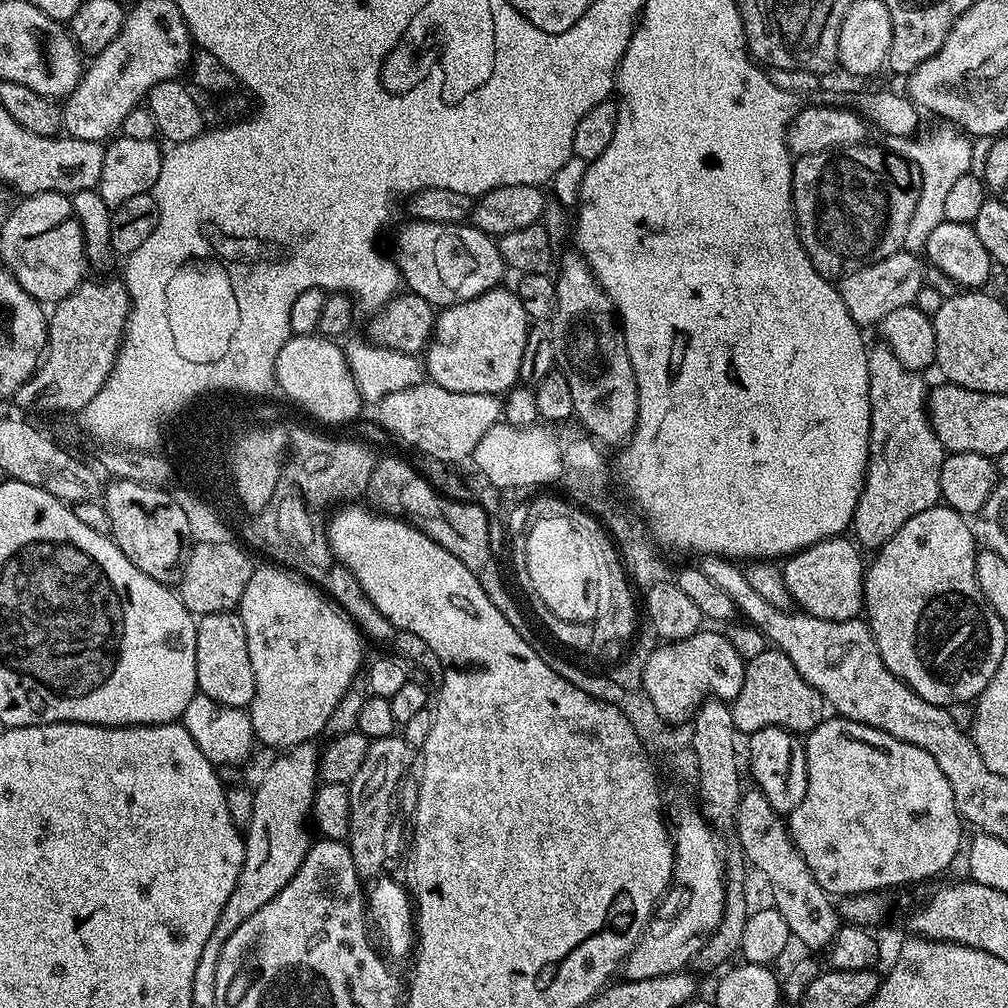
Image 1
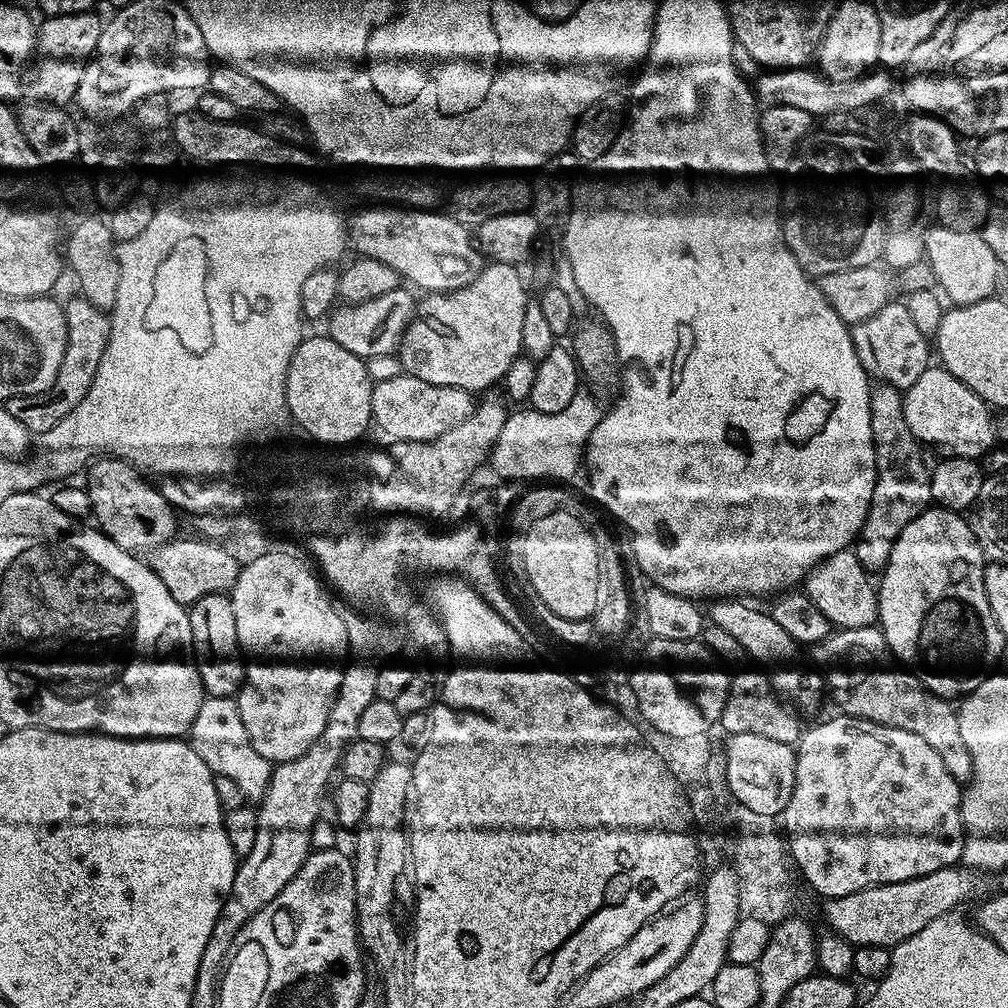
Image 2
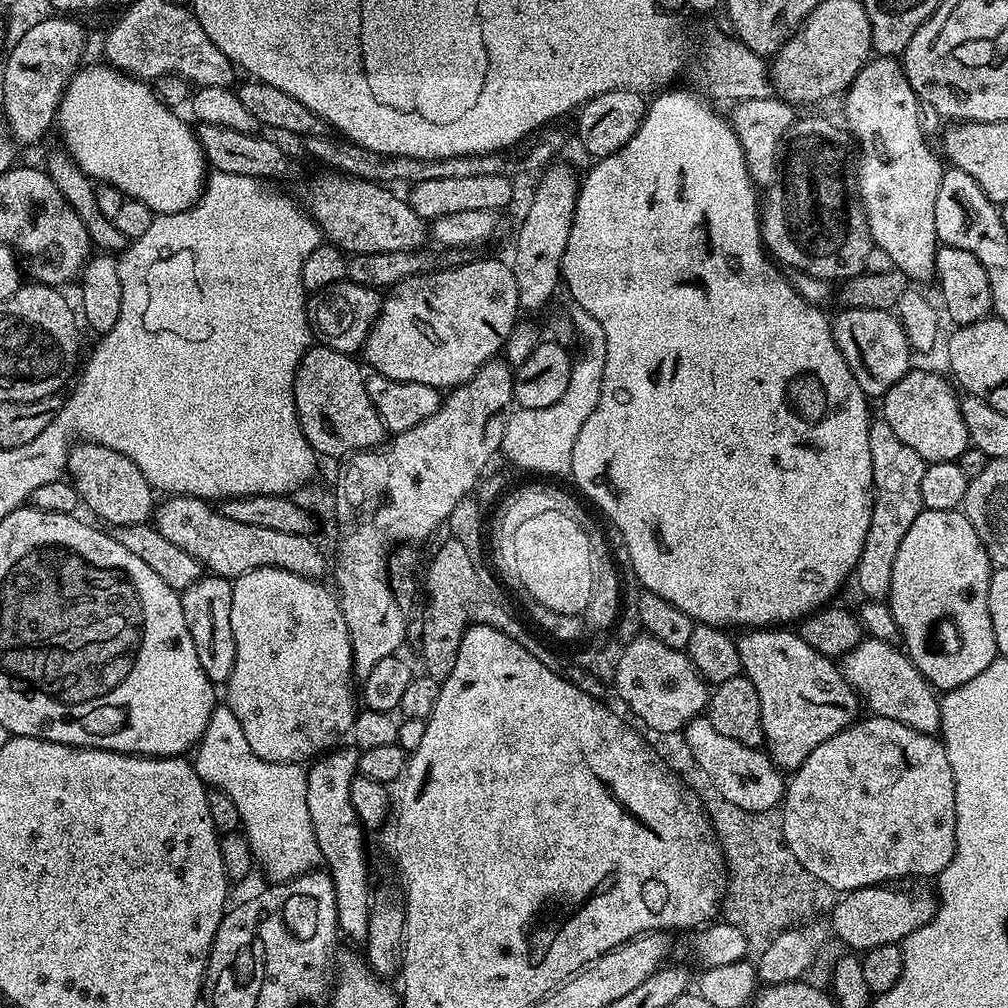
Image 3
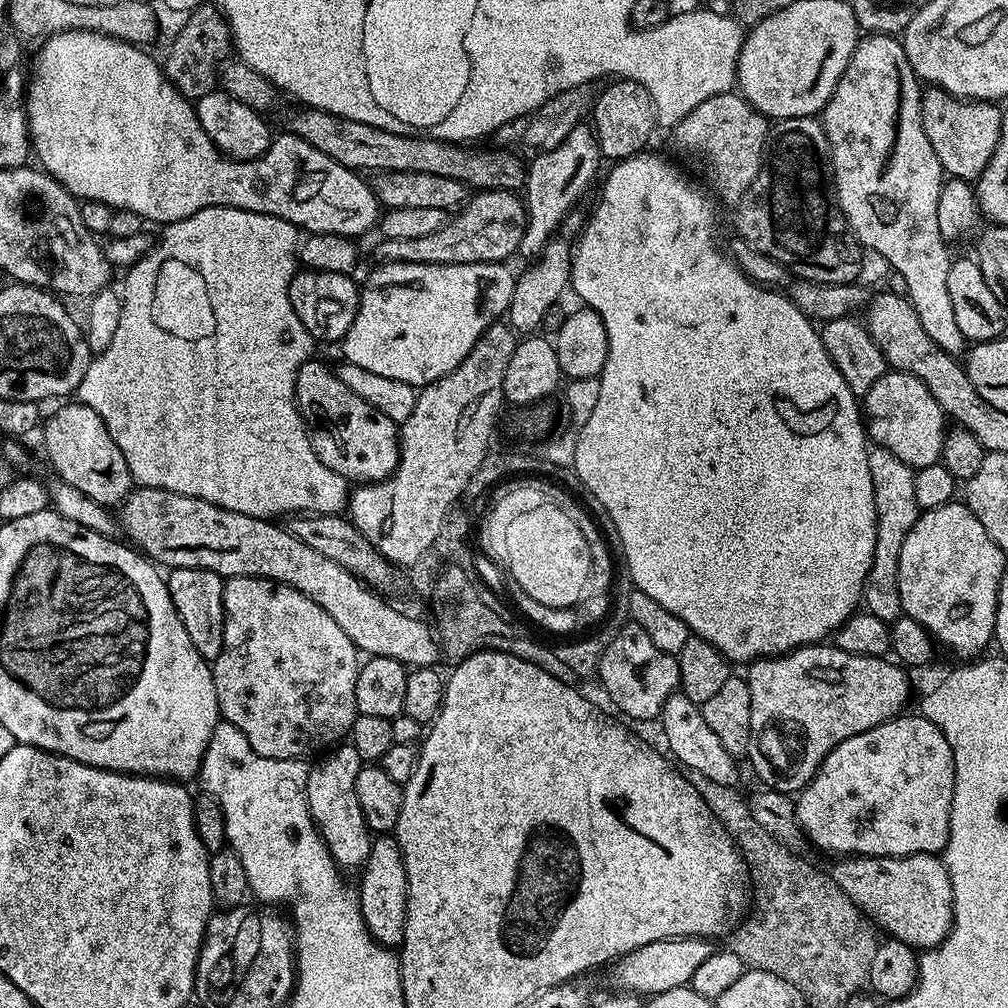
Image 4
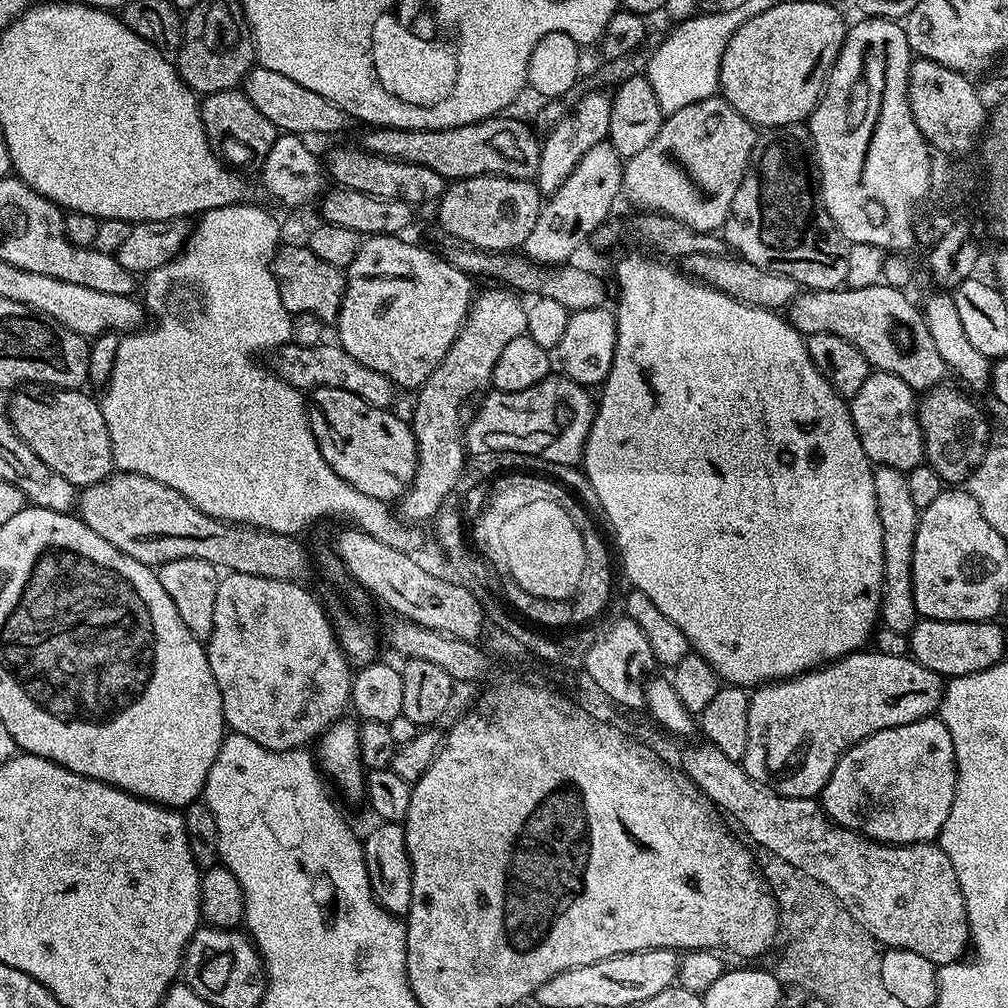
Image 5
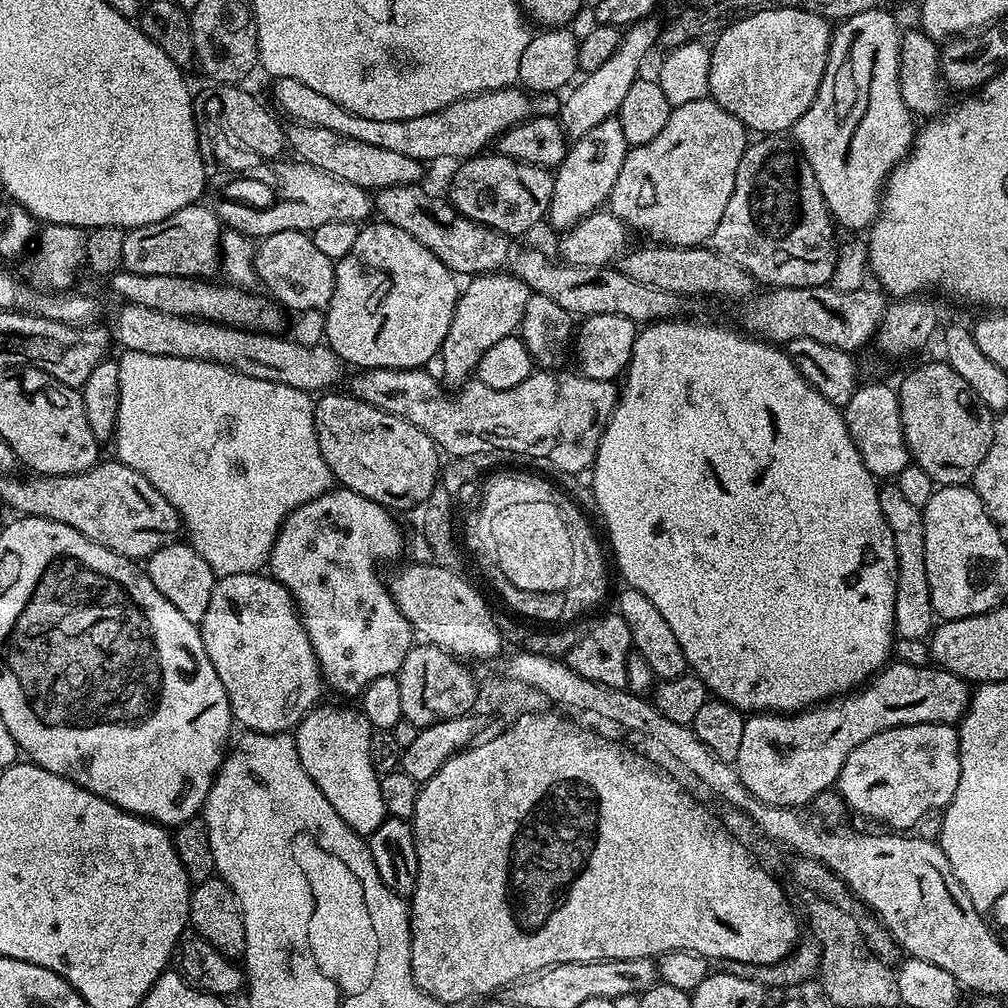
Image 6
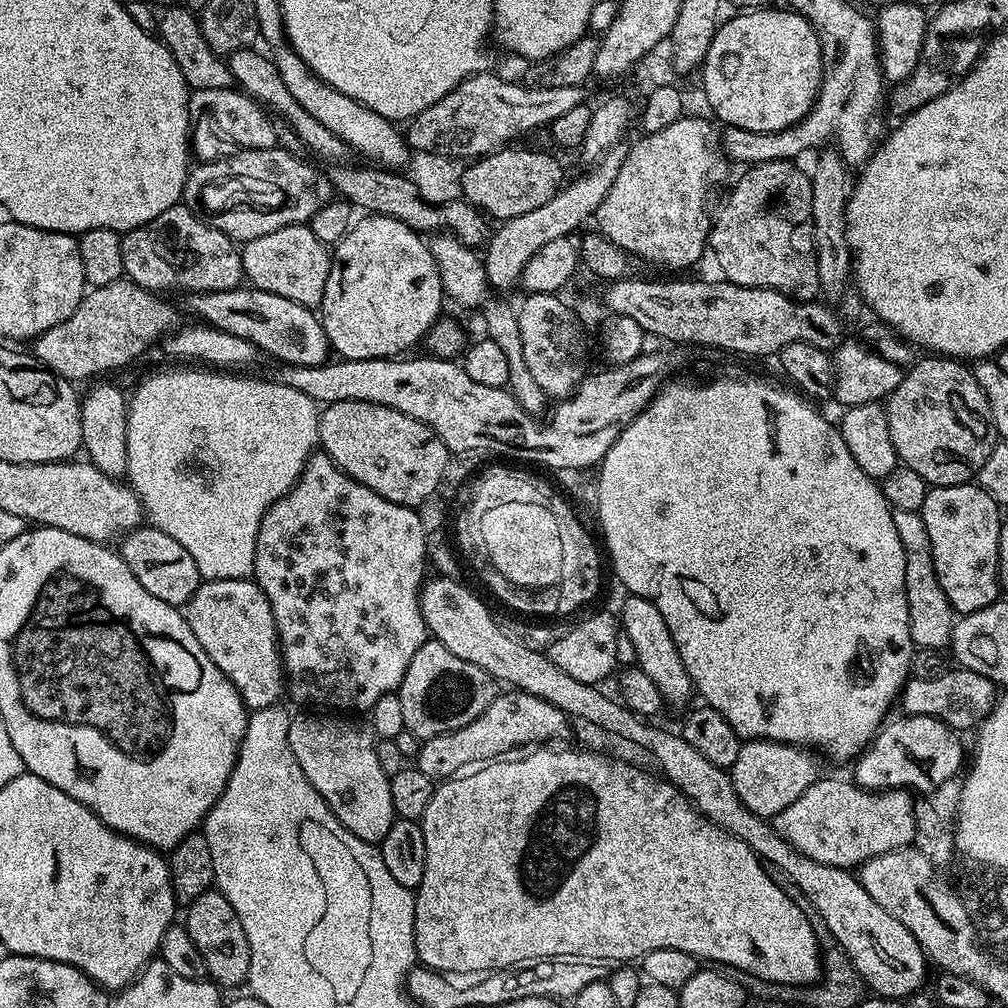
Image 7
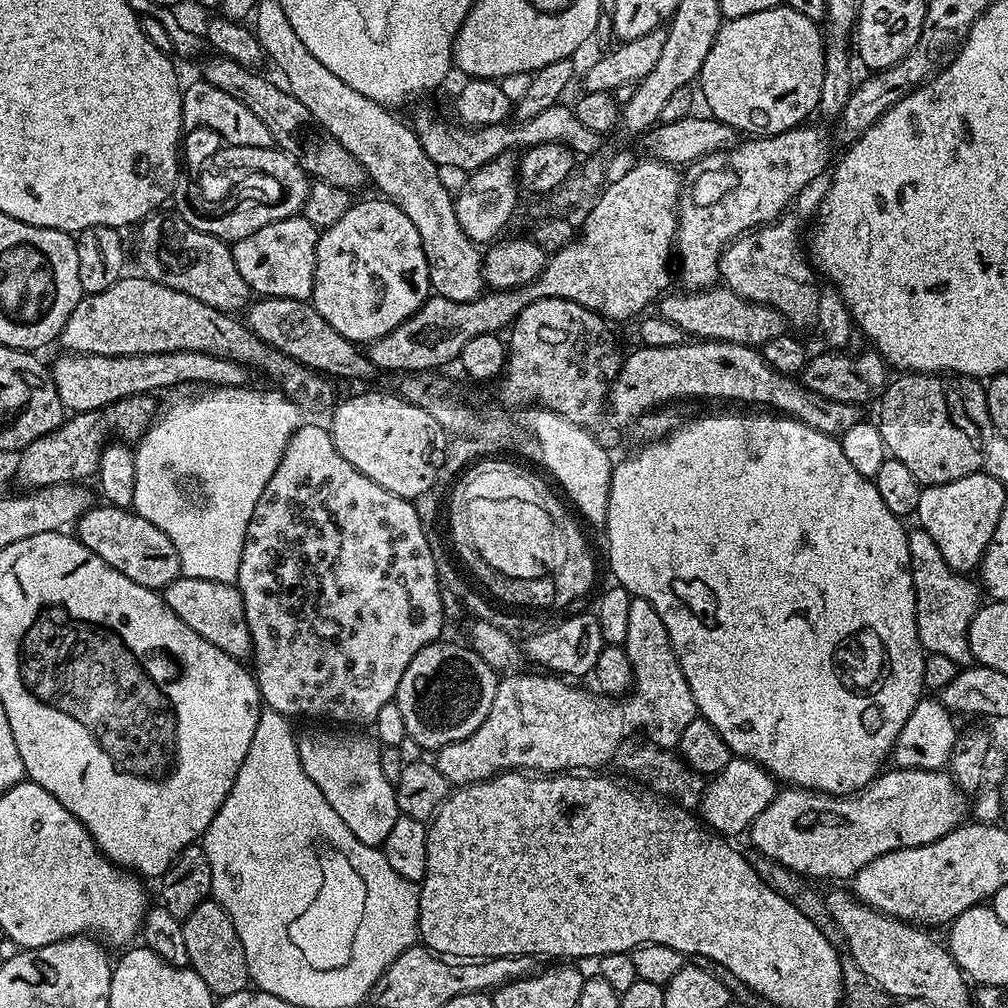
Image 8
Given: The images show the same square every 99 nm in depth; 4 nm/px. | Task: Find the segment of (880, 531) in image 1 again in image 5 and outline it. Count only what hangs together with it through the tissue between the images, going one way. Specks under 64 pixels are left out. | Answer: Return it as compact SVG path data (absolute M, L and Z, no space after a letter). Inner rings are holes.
M876 466L872 469L874 478L874 502L878 502L878 522L882 522L882 550L884 551L884 585L880 599L879 623L890 630L911 633L918 619L914 606L914 590L912 589L912 563L914 562L914 538L918 530L920 512L910 498L910 485L906 483L908 474L902 470L894 470L890 466Z

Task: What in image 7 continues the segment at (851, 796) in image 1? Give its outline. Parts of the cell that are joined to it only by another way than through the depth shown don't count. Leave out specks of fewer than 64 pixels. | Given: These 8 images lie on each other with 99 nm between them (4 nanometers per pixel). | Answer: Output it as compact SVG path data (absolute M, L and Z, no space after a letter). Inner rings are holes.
M901 715L901 720L889 719L876 733L871 744L860 753L855 761L855 783L869 790L883 790L886 788L903 788L916 794L927 794L947 779L954 779L960 771L960 763L965 763L966 748L960 745L957 733L949 724L944 724L938 716L909 716Z

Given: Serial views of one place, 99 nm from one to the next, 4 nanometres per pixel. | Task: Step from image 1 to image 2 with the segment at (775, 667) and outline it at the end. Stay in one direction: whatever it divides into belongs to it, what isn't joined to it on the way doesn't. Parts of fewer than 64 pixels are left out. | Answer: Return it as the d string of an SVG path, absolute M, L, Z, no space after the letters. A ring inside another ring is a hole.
M740 672L729 679L726 706L720 715L719 727L725 728L728 736L759 734L761 738L774 738L774 742L795 746L800 742L802 723L783 703L787 704L772 687L767 675L763 676L760 672Z

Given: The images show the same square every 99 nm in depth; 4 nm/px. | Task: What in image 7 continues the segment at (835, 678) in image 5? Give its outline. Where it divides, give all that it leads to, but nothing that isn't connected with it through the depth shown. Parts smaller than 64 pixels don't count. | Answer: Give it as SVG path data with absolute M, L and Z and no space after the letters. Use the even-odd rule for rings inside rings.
M953 667L938 678L912 678L902 689L903 711L909 716L938 716L954 730L975 729L996 705L997 685L982 674L974 674L969 668ZM750 740L741 743L738 758L730 770L738 798L754 814L774 818L790 802L802 798L815 780L821 779L820 764L807 747L799 744L782 744L779 740Z

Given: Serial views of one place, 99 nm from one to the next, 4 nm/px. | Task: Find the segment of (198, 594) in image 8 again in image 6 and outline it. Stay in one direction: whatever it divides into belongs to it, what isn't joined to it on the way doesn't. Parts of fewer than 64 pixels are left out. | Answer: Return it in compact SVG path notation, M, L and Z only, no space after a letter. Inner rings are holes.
M251 572L219 577L214 594L210 594L210 606L206 606L198 627L206 658L210 658L214 674L222 681L233 721L239 727L241 724L241 729L262 734L291 733L300 719L321 703L320 695L326 692L326 685L320 674L320 663L312 653L295 600L271 575Z

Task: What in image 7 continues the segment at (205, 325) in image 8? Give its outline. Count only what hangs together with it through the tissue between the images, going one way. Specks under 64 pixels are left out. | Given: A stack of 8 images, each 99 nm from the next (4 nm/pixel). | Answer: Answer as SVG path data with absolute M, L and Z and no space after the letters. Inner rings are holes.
M127 278L110 282L110 286L85 291L70 318L36 337L34 355L43 367L73 382L91 381L101 377L98 375L102 372L124 368L135 356L142 355L156 339L157 343L181 327L182 319L176 313L175 306L167 304L162 297Z

